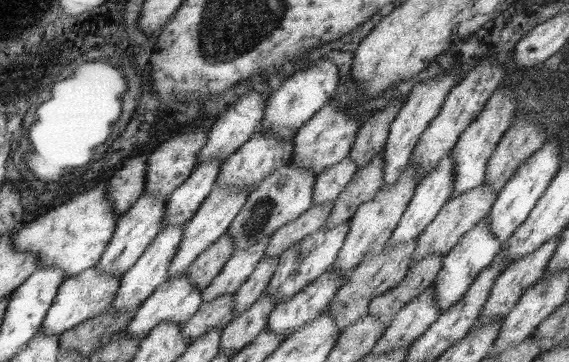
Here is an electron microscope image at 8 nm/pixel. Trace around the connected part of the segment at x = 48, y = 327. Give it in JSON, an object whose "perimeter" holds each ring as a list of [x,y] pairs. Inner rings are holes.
{"perimeter":[[[96,265],[90,268],[90,270],[82,272],[82,274],[71,277],[70,279],[64,279],[60,284],[59,293],[56,294],[38,334],[63,334],[64,331],[72,330],[73,327],[80,326],[98,314],[102,314],[112,306],[111,301],[115,298],[121,284],[120,278],[122,276],[110,276],[102,272],[102,270],[98,270],[98,265]]]}

